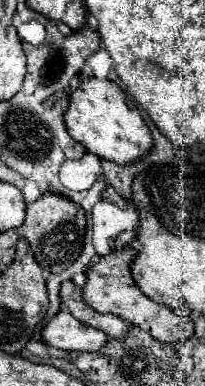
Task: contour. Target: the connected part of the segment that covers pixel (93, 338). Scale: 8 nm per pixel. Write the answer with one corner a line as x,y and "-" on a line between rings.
63,310
57,312
47,322
47,326
41,332
41,338
45,344
53,348
85,350
85,352
99,350
107,340
107,336
101,330
79,322
77,318
73,318
69,312

